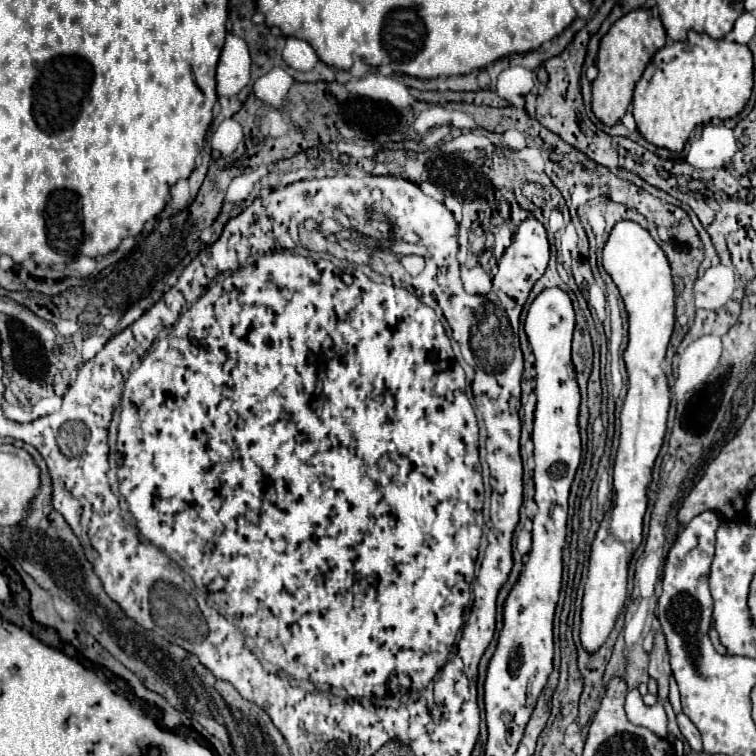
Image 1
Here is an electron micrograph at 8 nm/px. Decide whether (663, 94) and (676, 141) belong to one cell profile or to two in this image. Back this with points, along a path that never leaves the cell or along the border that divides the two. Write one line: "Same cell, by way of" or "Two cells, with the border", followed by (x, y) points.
Same cell, by way of (667, 118)

